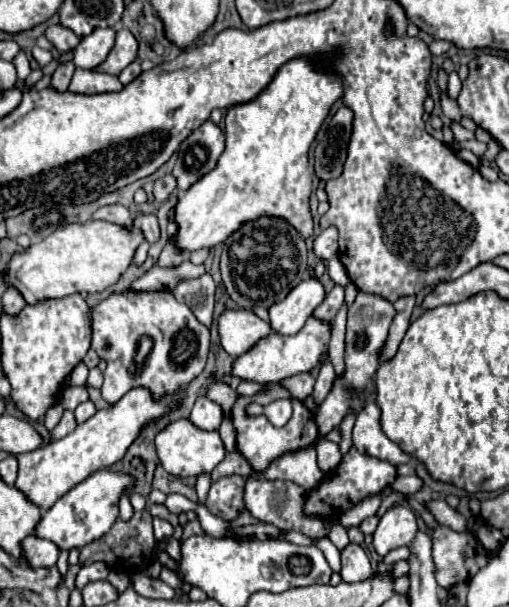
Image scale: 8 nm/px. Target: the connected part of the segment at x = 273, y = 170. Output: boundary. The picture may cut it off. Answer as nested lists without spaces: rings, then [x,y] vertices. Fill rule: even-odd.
[[[335,51],[333,55],[299,55],[281,65],[271,83],[255,99],[229,107],[225,115],[227,147],[223,155],[219,157],[215,169],[193,183],[175,205],[175,221],[179,225],[175,239],[177,247],[185,251],[215,247],[217,243],[223,243],[233,231],[237,231],[241,223],[257,219],[261,215],[287,219],[305,239],[313,235],[315,225],[309,207],[313,185],[307,155],[321,123],[329,115],[331,105],[343,95],[343,75],[333,71],[329,65],[323,65],[325,57],[327,61],[337,61],[341,59],[341,51]]]

